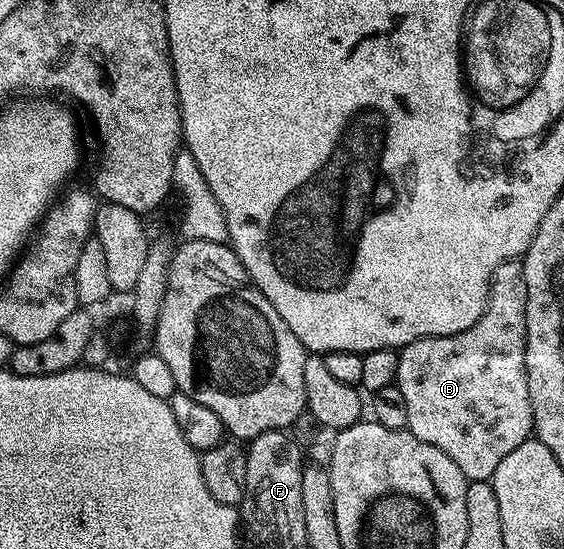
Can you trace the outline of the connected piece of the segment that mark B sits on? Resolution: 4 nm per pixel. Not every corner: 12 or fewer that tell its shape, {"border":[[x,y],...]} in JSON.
{"border":[[526,279],[399,350],[408,432],[469,481],[533,436]]}

